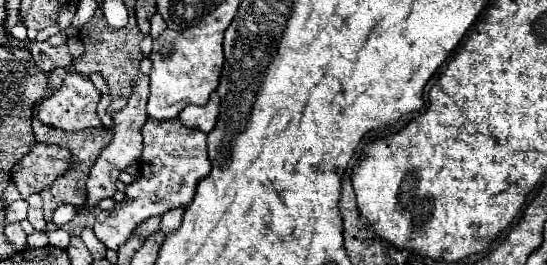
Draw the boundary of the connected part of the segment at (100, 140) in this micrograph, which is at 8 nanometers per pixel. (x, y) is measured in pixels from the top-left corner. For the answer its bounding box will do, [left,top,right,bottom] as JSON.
[32,115,112,223]

